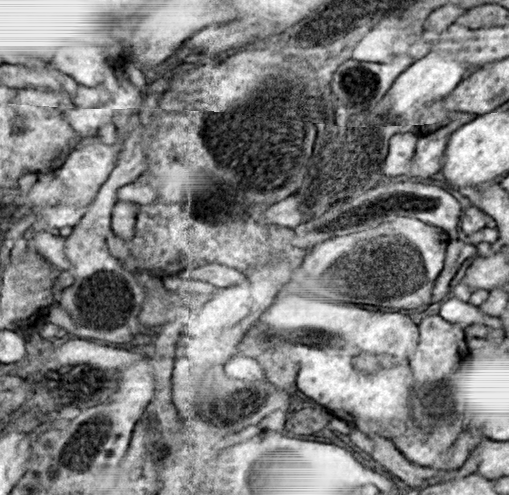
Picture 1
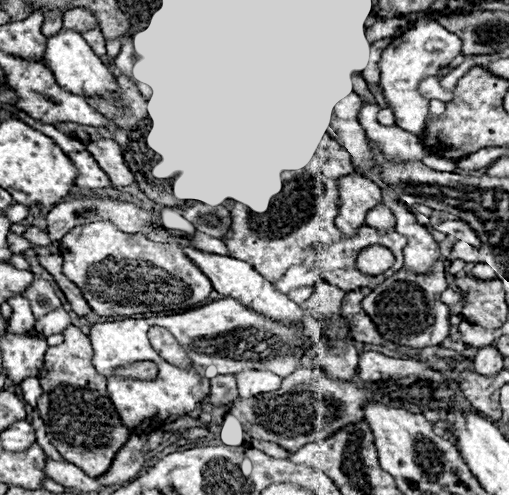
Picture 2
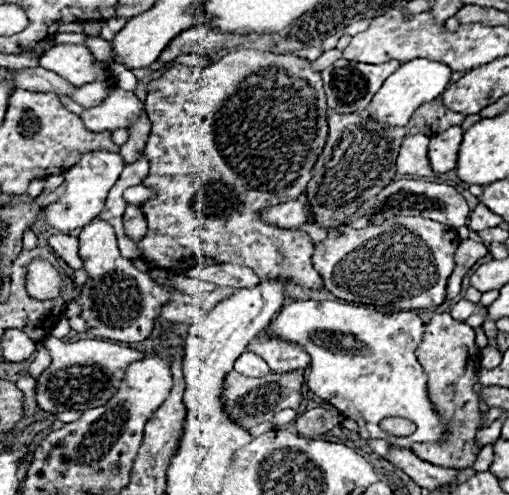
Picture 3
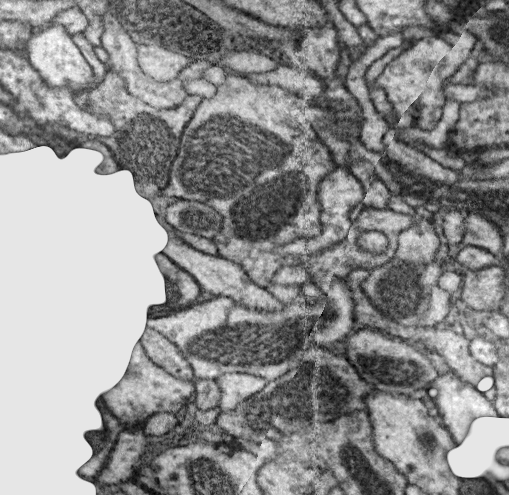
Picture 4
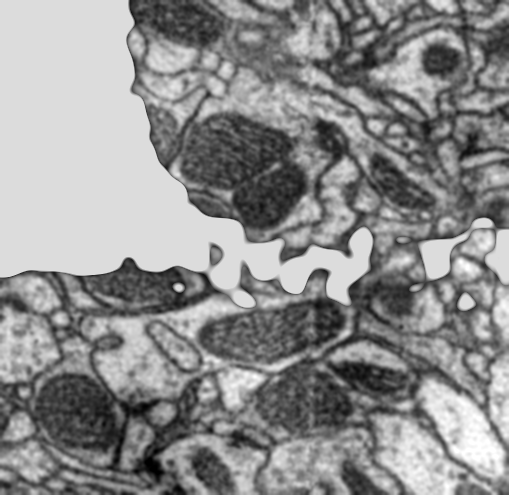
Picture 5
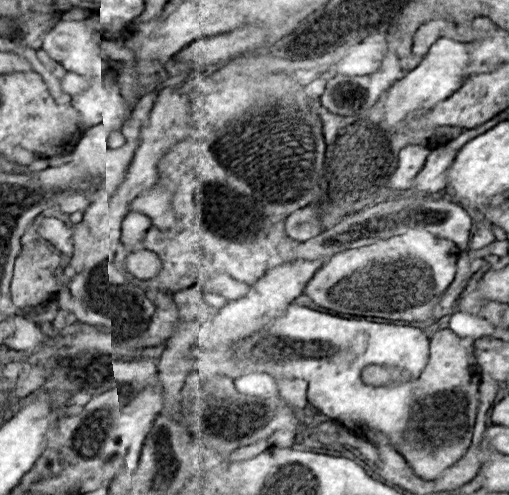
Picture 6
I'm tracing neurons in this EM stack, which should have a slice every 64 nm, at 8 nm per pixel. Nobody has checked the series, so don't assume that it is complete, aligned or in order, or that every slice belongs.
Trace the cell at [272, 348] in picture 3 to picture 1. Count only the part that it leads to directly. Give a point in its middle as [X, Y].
[277, 367]

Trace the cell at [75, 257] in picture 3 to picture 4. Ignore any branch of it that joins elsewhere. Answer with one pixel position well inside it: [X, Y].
[478, 232]

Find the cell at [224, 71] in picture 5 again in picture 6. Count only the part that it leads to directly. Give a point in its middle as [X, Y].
[304, 76]

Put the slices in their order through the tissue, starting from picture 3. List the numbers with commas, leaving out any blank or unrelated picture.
3, 1, 6, 2, 4, 5

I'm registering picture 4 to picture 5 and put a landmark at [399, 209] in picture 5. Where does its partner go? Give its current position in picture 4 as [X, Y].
[404, 200]

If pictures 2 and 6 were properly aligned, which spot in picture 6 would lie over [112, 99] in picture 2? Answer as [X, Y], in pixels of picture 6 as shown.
[405, 103]

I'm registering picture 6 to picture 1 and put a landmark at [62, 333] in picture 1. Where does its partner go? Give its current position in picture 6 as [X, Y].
[72, 320]

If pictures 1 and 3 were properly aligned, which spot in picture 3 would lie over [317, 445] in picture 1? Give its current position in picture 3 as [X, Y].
[327, 445]

